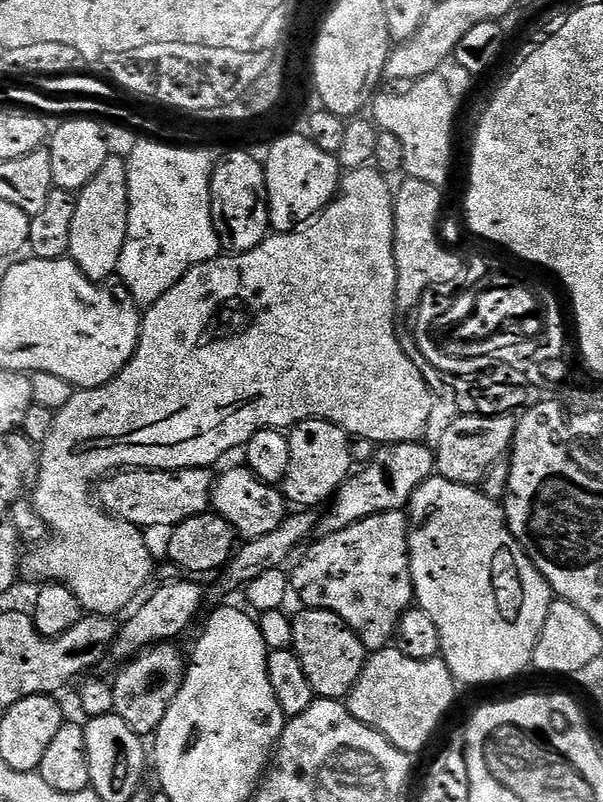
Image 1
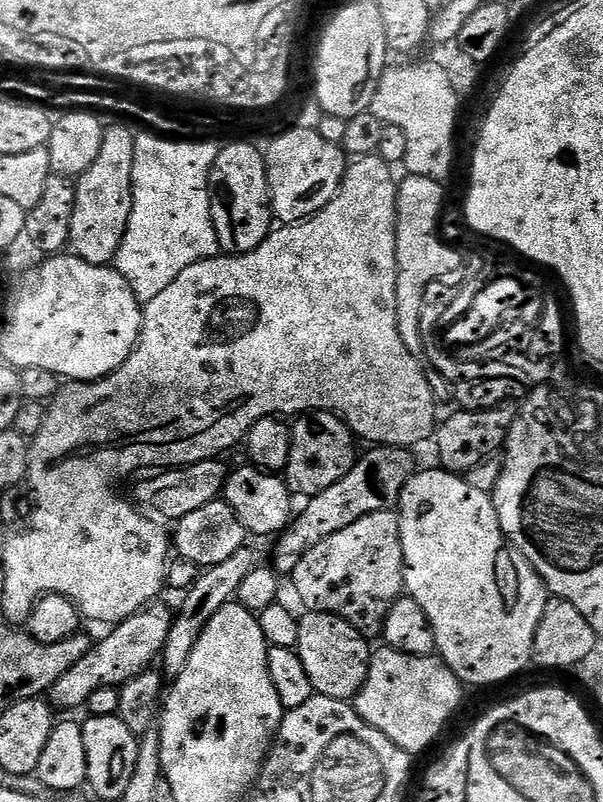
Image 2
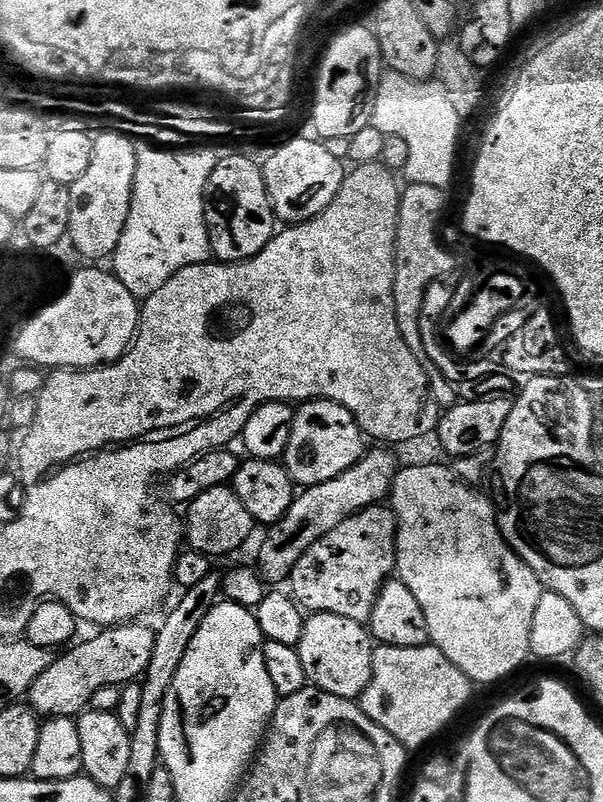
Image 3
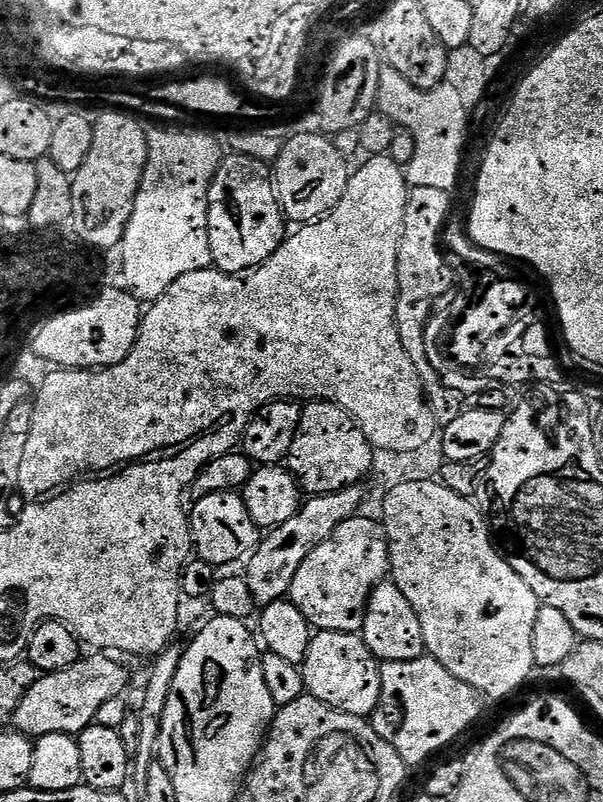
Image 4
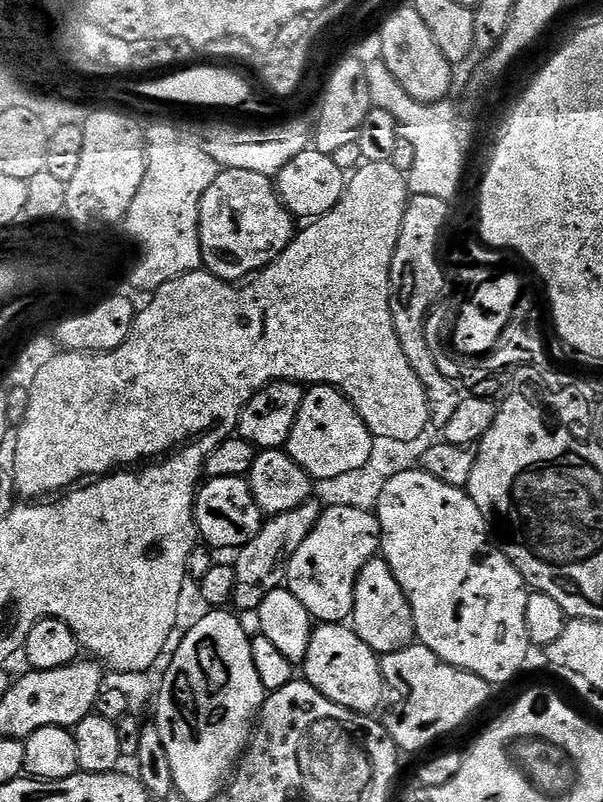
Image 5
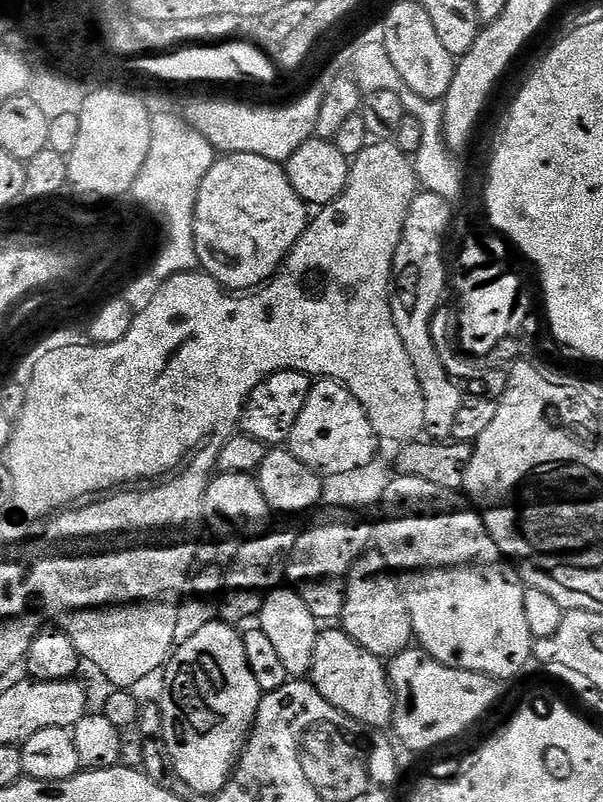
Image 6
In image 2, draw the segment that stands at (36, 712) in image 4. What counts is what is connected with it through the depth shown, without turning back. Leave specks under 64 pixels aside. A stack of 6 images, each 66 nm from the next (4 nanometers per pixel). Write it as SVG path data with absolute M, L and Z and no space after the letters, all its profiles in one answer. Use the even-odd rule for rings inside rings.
M161 602L135 612L130 618L121 620L111 629L112 632L105 640L100 640L89 647L88 652L58 682L54 682L50 689L50 700L57 709L76 708L87 705L90 694L102 686L119 686L125 684L132 676L145 671L152 659L159 657L164 650L164 643L170 634L173 609L168 609Z

